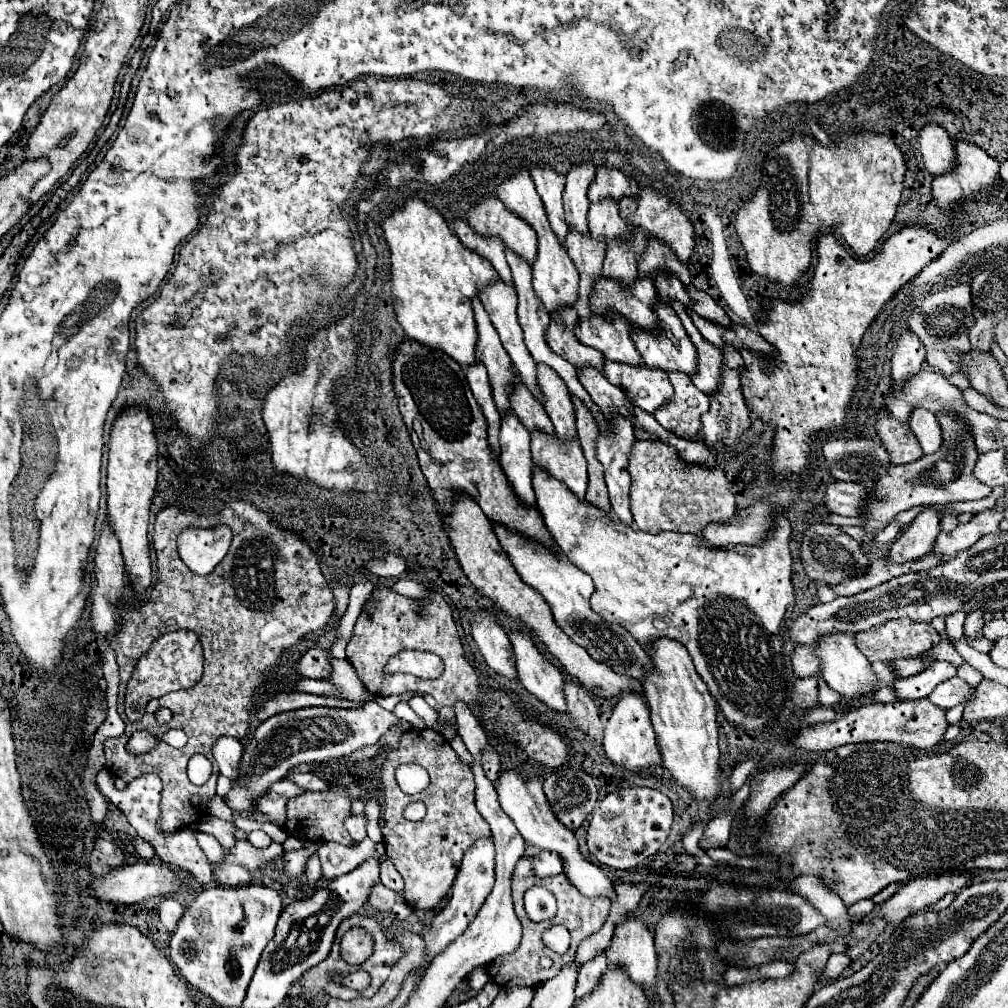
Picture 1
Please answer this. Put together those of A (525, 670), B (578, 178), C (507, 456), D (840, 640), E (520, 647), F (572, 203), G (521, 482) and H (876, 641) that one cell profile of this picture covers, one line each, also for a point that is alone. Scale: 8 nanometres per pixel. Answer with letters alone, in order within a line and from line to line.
A E
B F
C G
D
H

